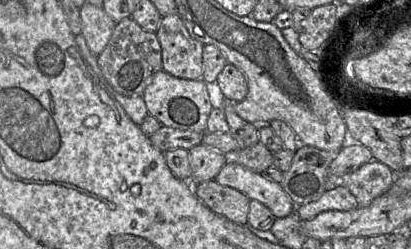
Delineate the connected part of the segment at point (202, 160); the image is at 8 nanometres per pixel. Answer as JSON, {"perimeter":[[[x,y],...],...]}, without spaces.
{"perimeter":[[[203,144],[189,150],[193,183],[214,180],[221,168],[228,162],[227,155]]]}

